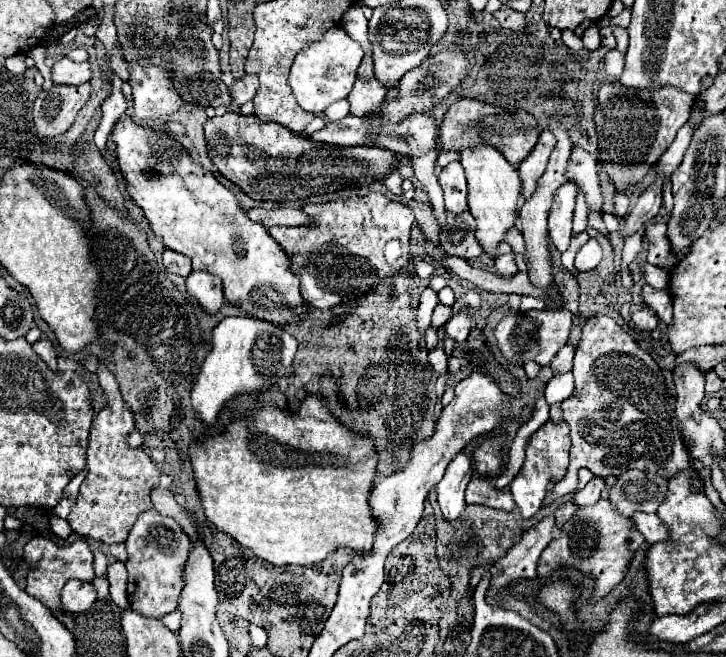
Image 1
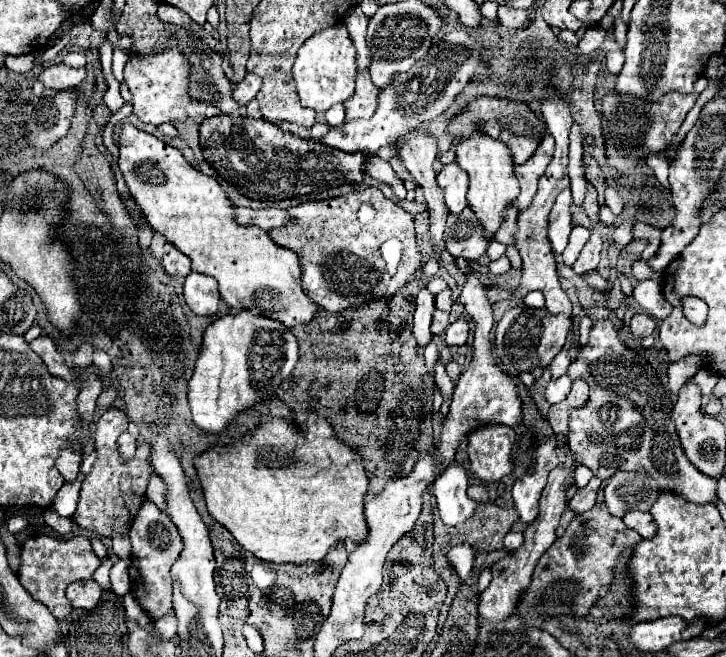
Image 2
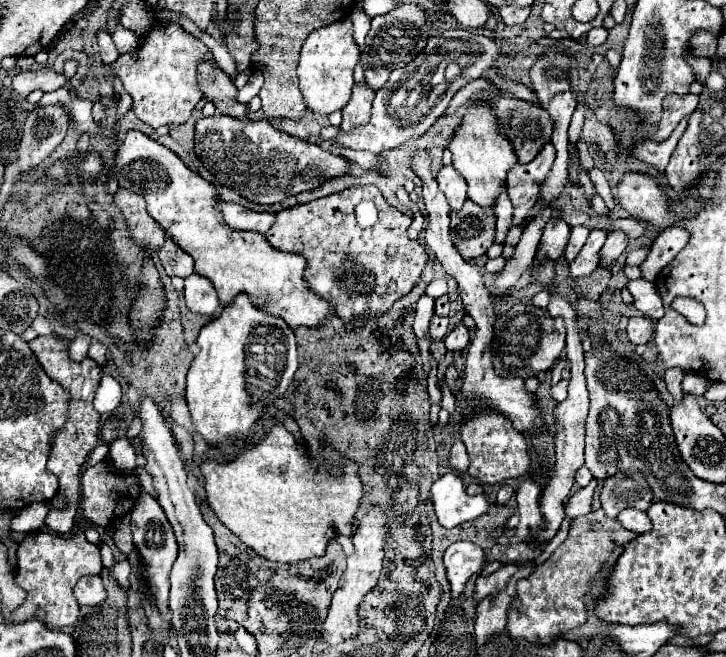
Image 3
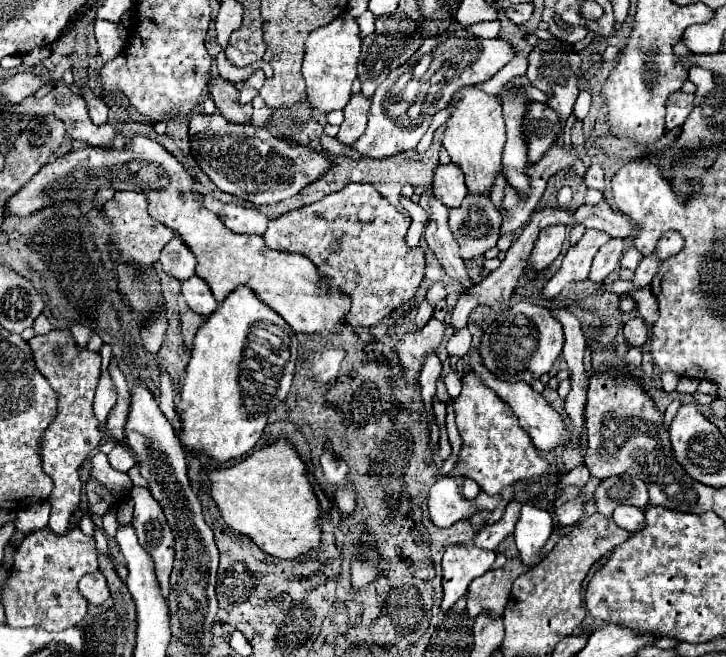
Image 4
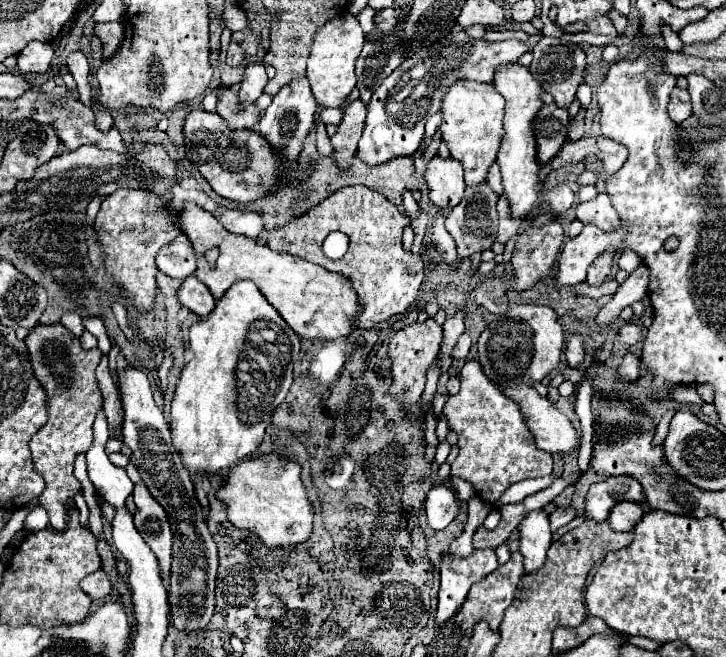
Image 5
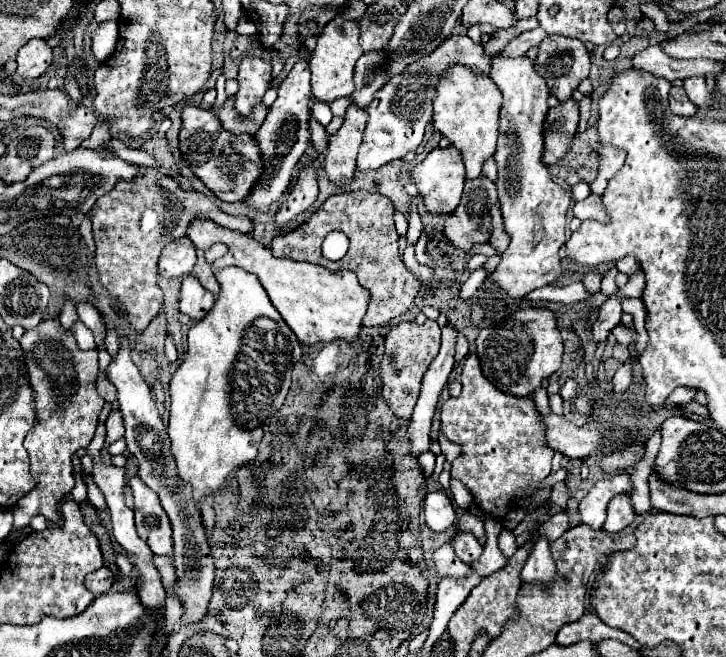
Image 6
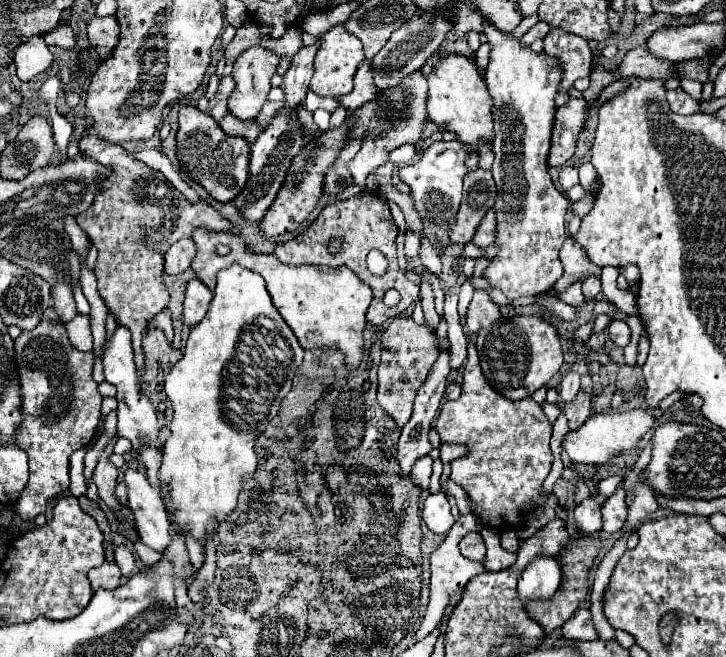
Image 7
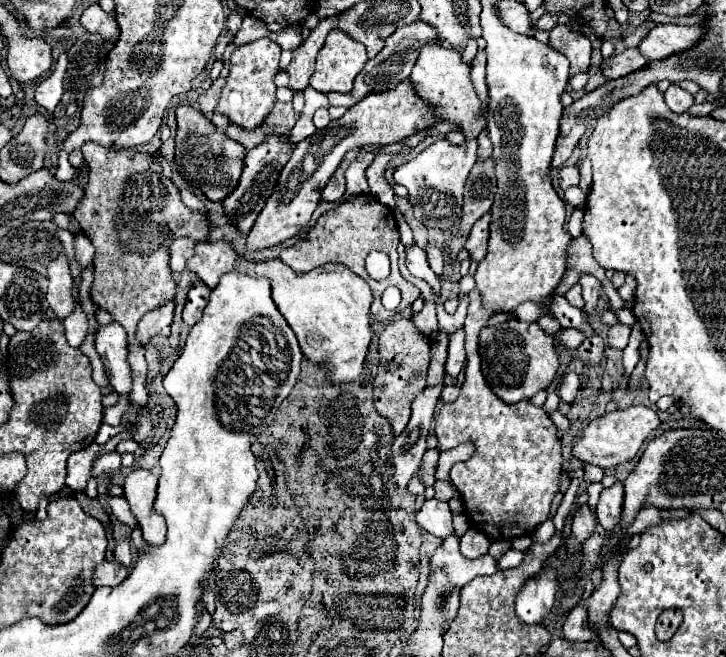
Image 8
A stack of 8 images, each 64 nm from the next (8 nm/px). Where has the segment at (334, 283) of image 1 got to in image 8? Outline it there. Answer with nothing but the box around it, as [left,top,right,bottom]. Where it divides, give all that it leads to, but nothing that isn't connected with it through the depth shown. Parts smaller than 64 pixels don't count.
[280,194,420,322]

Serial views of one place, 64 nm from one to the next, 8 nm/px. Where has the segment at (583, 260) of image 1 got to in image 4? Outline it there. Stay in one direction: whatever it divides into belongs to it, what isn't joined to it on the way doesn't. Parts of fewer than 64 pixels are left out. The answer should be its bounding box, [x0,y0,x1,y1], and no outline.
[544,230,612,298]

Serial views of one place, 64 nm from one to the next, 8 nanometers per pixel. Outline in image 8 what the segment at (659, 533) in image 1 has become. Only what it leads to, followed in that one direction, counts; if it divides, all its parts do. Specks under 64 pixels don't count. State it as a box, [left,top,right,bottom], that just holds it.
[596,482,624,530]

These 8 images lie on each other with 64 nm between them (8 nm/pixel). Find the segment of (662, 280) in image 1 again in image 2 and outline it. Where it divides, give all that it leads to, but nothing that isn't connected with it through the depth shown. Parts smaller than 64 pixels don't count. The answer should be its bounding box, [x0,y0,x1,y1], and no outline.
[632,260,660,280]

